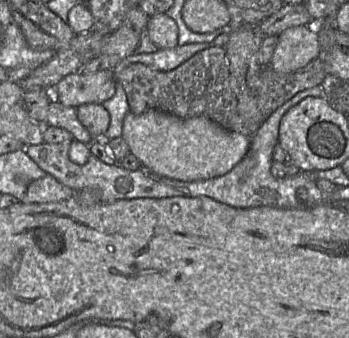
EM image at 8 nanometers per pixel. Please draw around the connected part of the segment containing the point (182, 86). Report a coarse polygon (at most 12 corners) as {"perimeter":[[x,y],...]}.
{"perimeter":[[259,24],[171,71],[141,63],[117,80],[130,112],[204,116],[252,137],[327,76],[260,64]]}

